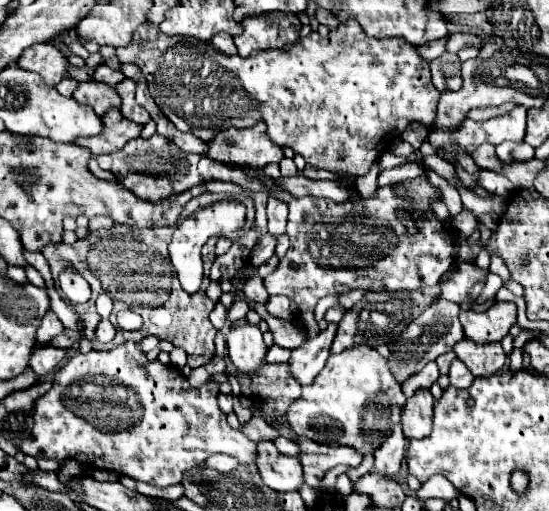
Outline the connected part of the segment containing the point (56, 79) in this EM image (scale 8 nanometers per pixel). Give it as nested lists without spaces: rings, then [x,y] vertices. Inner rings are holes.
[[[40,43],[24,49],[24,55],[18,59],[18,67],[28,69],[28,71],[36,71],[51,86],[58,85],[64,77],[70,77],[70,79],[76,79],[76,81],[90,81],[92,71],[94,71],[94,67],[88,67],[88,65],[84,65],[84,67],[70,65],[66,55],[51,43]]]

